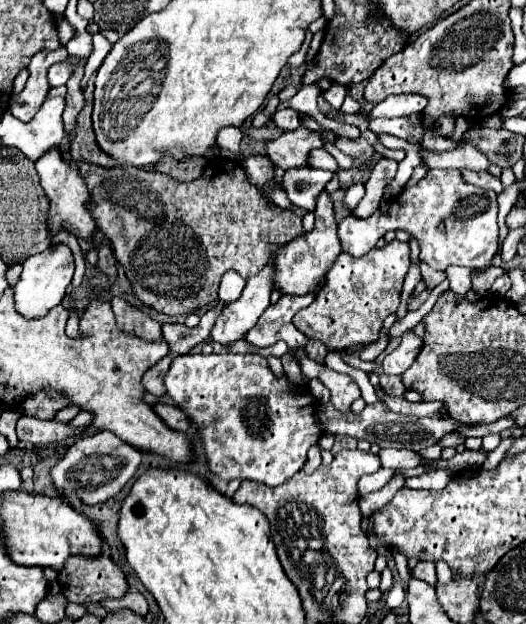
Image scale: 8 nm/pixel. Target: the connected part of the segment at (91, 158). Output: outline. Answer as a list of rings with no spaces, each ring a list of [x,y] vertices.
[[[95,74],[89,78],[89,82],[87,82],[87,86],[83,90],[85,106],[77,114],[77,120],[75,120],[75,136],[71,140],[71,158],[81,158],[81,162],[91,162],[91,164],[97,164],[97,166],[111,168],[113,166],[113,158],[97,148],[95,134],[93,134],[93,128],[91,128],[93,80],[95,80]]]

